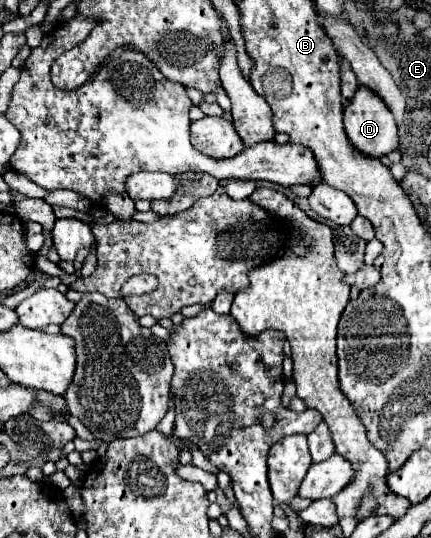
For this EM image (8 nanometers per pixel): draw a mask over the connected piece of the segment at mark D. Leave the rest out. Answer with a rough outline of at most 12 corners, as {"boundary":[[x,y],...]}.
{"boundary":[[357,88],[343,124],[369,158],[399,148],[391,110]]}

